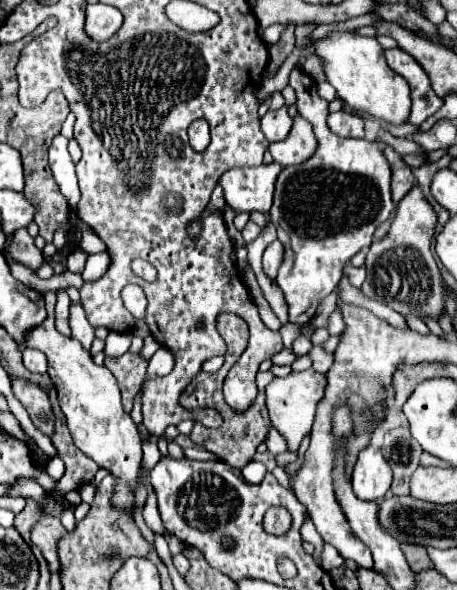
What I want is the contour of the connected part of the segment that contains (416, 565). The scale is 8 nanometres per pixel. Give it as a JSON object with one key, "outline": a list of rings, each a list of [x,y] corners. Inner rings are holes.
{"outline":[[[402,544],[402,552],[410,564],[410,568],[414,572],[422,572],[426,568],[432,566],[428,554],[426,554],[426,548],[424,546],[416,546],[416,544]]]}

